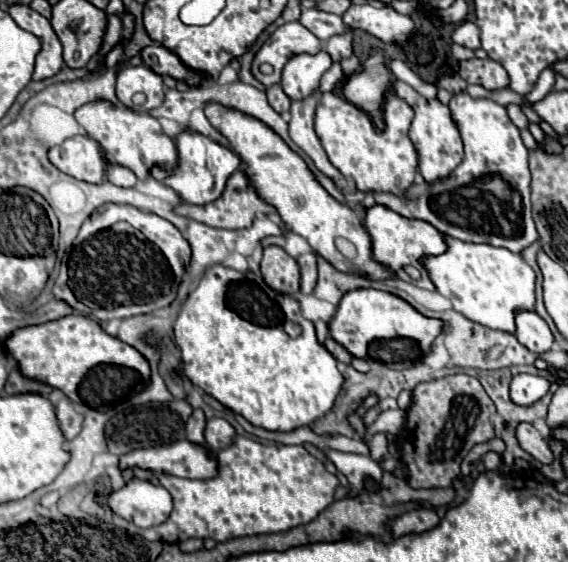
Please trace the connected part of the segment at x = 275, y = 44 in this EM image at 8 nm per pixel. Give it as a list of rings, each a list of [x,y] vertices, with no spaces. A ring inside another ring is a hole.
[[[286,22],[270,34],[266,44],[256,54],[256,58],[252,62],[252,74],[256,76],[256,80],[260,80],[264,86],[270,88],[274,84],[280,84],[282,66],[286,66],[286,62],[292,56],[318,54],[318,50],[322,50],[322,48],[324,48],[324,44],[314,34],[310,34],[310,30],[306,30],[306,26],[302,26],[300,22]],[[264,62],[274,66],[274,74],[264,76],[260,72],[260,64],[264,64]]]

